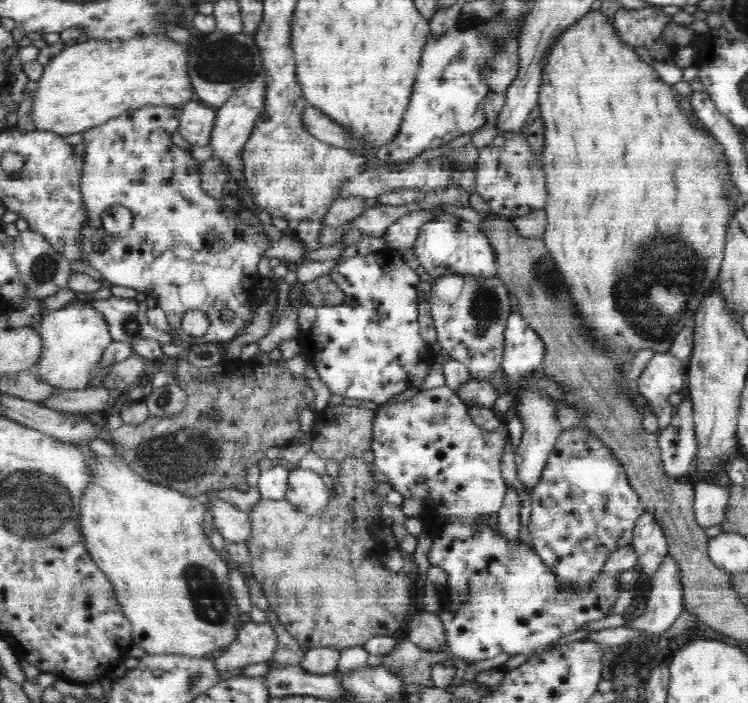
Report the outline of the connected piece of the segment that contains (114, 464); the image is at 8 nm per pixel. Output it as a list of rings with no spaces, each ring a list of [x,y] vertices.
[[[112,455],[98,460],[88,460],[85,468],[89,470],[89,481],[85,488],[81,490],[79,497],[79,513],[77,514],[77,528],[80,530],[84,546],[88,549],[92,560],[108,575],[108,578],[115,589],[116,600],[122,605],[123,612],[126,614],[128,621],[132,624],[132,637],[134,643],[146,651],[146,654],[187,654],[188,657],[200,657],[201,655],[226,651],[238,637],[241,630],[241,611],[238,609],[230,591],[228,576],[230,574],[230,561],[224,561],[220,553],[212,547],[210,537],[204,531],[204,512],[207,508],[205,503],[197,497],[189,497],[175,489],[165,487],[152,481],[144,480],[135,469],[123,458],[123,455]]]

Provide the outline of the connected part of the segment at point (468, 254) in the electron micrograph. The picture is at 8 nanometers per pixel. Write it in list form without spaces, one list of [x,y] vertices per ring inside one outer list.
[[[439,213],[431,222],[423,224],[412,250],[430,280],[450,273],[473,274],[482,278],[497,277],[496,259],[484,232],[480,231],[478,225],[450,214]]]

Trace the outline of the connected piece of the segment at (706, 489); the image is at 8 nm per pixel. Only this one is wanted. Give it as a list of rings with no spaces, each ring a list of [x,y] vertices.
[[[698,482],[694,487],[695,521],[703,529],[720,524],[729,506],[730,488],[727,483]]]

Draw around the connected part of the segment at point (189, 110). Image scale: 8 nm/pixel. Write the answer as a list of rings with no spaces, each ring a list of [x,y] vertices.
[[[188,101],[182,106],[179,132],[192,147],[208,146],[213,140],[217,108],[200,101]]]

